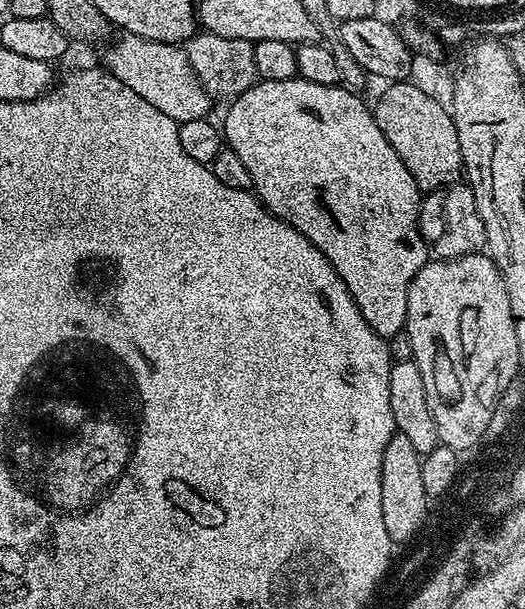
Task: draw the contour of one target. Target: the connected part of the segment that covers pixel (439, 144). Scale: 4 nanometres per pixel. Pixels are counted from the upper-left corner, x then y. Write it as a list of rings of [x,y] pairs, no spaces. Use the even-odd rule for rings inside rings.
[[[392,82],[385,88],[388,89],[374,103],[378,130],[386,134],[386,142],[394,146],[394,154],[402,158],[402,166],[410,170],[421,193],[435,193],[457,183],[464,171],[464,159],[451,111],[409,82]]]

